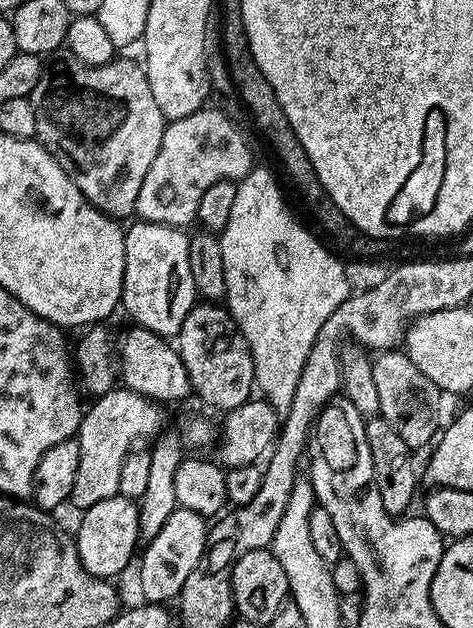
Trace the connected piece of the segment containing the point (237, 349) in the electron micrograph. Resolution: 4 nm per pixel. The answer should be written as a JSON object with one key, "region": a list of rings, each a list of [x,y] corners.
{"region":[[[220,304],[194,305],[175,336],[175,348],[185,365],[194,396],[198,396],[205,404],[226,413],[239,408],[252,396],[255,387],[255,363],[251,350],[230,312]]]}

